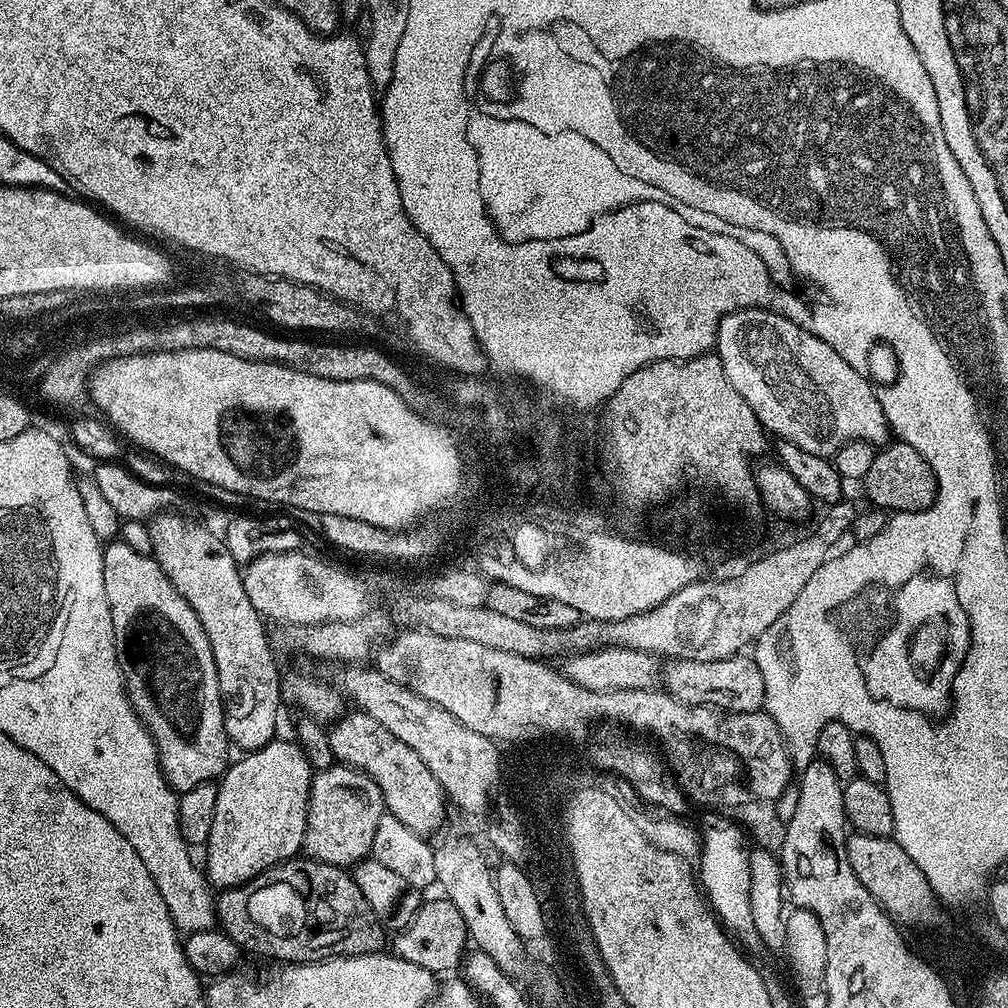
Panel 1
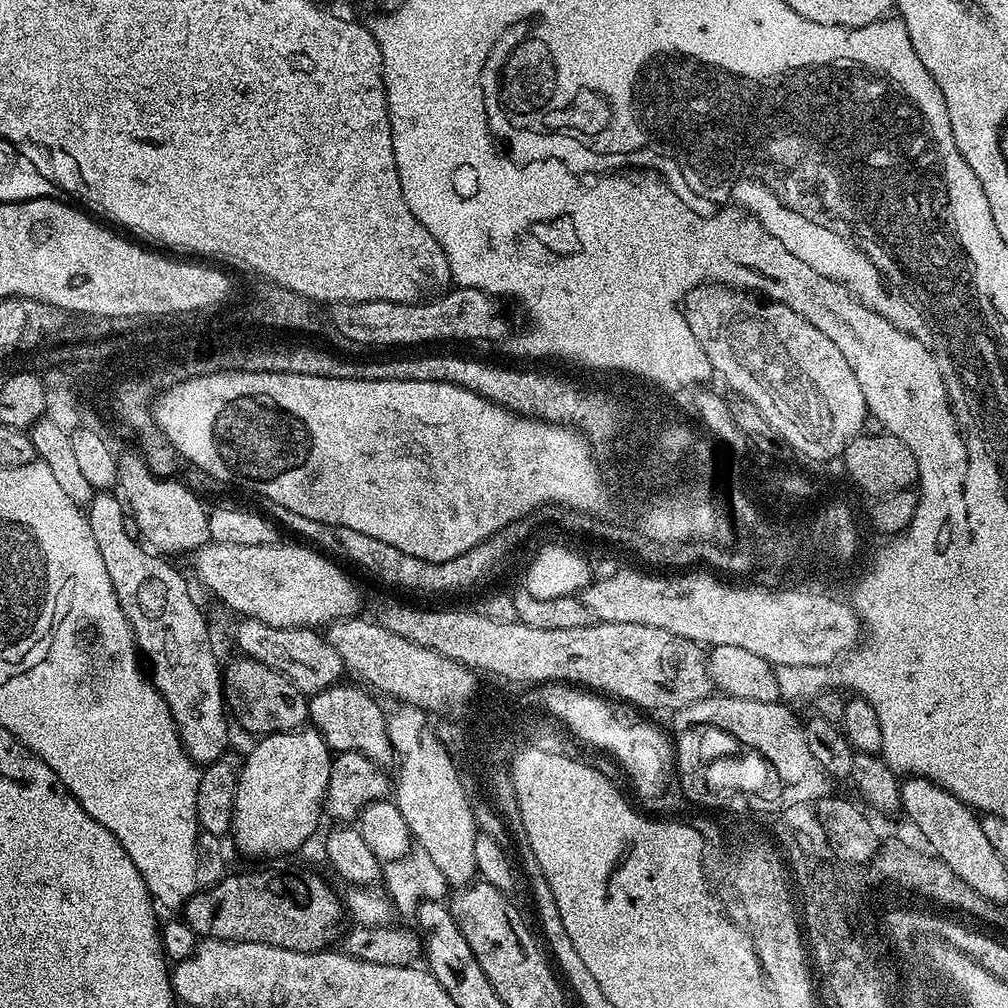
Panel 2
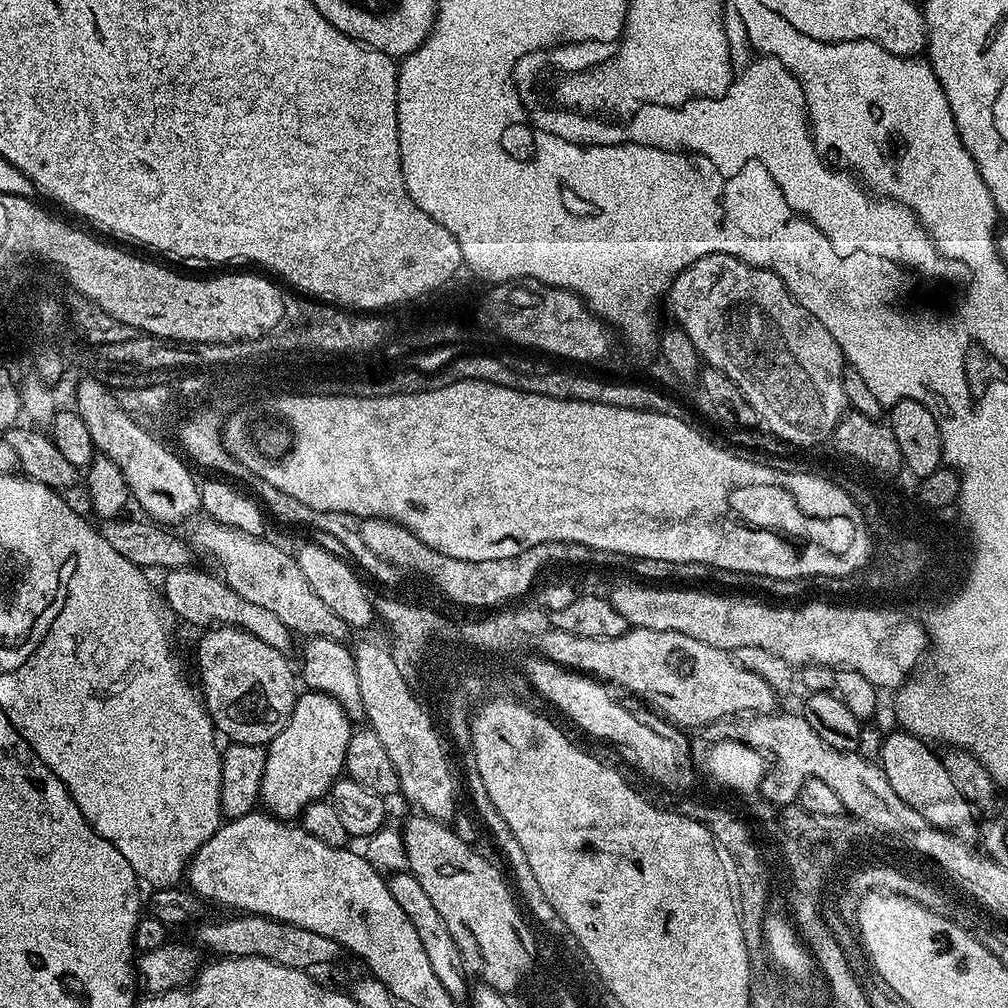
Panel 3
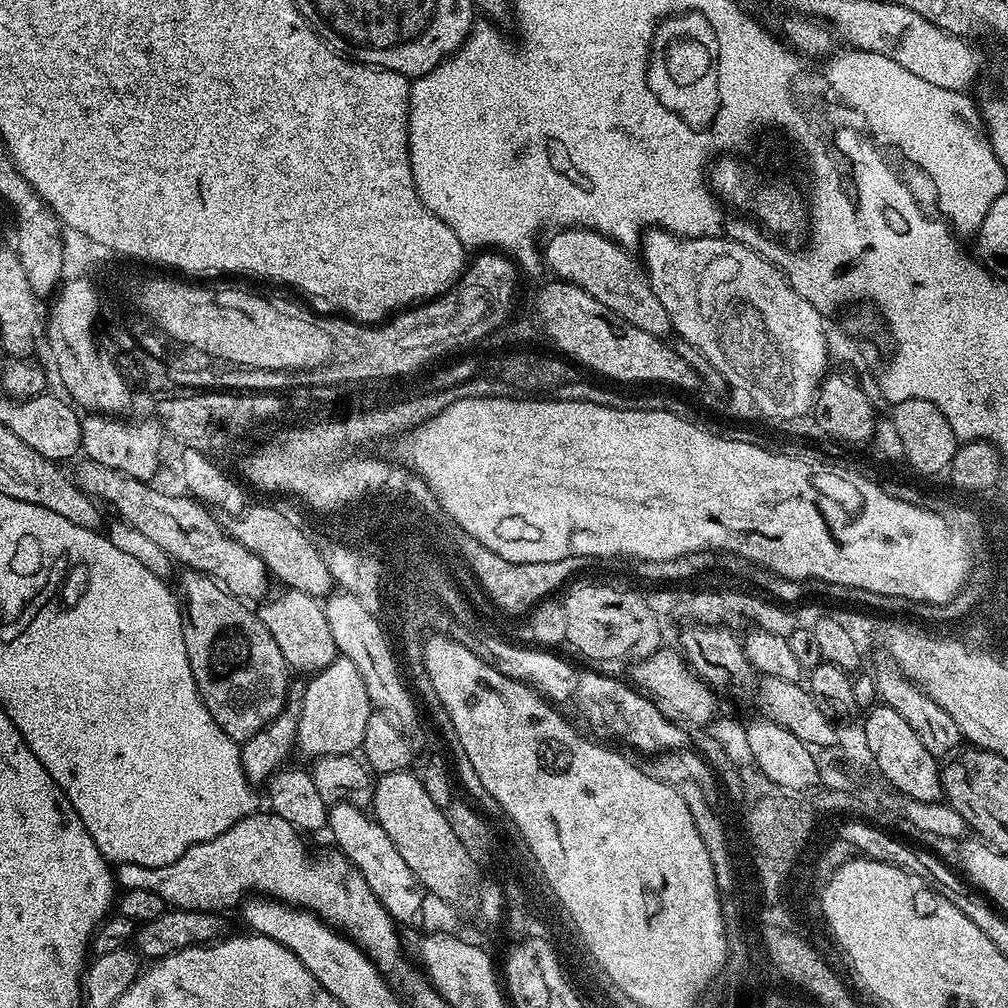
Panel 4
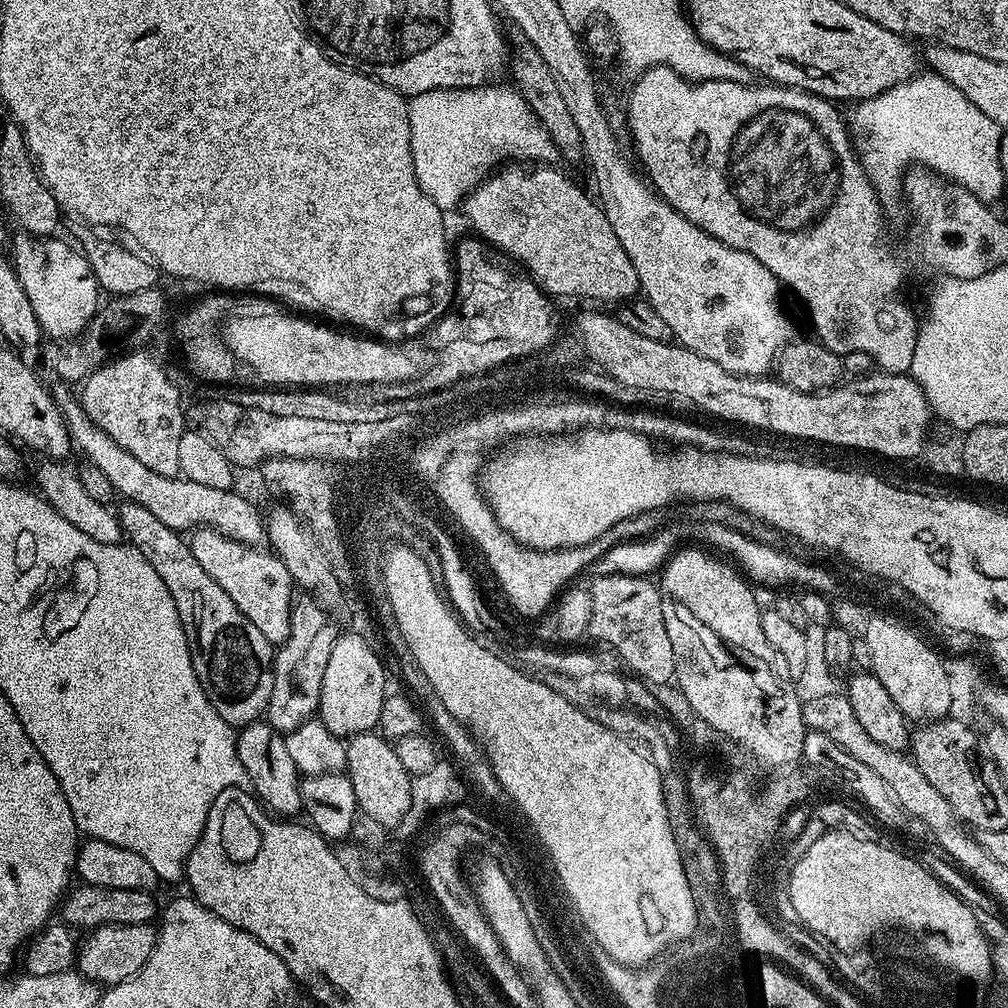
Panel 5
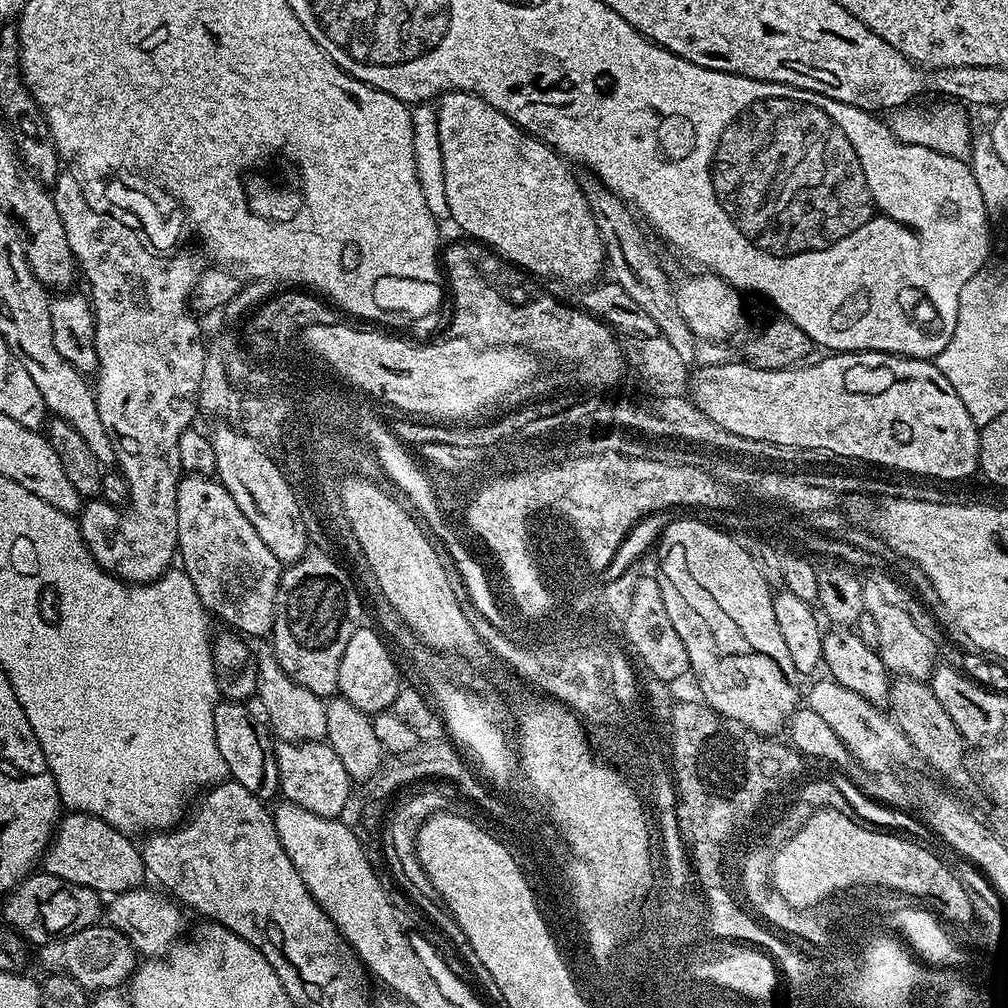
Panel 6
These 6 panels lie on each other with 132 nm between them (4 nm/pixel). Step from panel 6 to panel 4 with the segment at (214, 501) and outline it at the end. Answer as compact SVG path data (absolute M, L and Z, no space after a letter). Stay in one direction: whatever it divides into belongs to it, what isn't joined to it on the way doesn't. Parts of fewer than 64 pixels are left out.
M294 588L280 591L282 592L276 597L273 595L259 605L258 615L262 624L269 630L270 637L277 642L282 657L293 673L315 674L322 671L326 666L330 666L330 662L336 660L338 653L334 634L330 634L330 622L326 622L321 601Z

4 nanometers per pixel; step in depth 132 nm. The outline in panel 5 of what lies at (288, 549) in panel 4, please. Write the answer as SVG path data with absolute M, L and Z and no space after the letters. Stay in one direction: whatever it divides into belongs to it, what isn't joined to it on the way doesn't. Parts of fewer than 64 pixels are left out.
M61 399L59 406L60 413L64 416L66 426L70 430L75 451L77 453L80 451L87 463L98 466L98 470L102 470L102 474L110 481L110 486L114 486L117 497L137 503L138 506L144 506L159 521L172 529L195 530L201 526L207 526L243 544L260 546L265 543L265 517L246 497L239 496L236 490L210 490L210 486L201 486L193 480L158 474L150 470L146 462L138 462L138 458L130 454L130 450L120 448L118 442L114 442L114 438L107 436L84 413L84 407L80 405L79 399Z

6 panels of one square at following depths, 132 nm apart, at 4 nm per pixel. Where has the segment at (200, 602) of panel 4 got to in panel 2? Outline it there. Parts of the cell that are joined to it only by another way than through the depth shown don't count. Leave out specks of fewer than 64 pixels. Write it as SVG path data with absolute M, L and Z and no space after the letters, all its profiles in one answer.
M245 656L238 658L232 664L225 665L222 683L227 709L231 712L233 719L236 718L244 729L254 733L254 736L265 736L276 732L295 732L309 721L308 700L305 693L298 691L297 687L290 683L281 672Z

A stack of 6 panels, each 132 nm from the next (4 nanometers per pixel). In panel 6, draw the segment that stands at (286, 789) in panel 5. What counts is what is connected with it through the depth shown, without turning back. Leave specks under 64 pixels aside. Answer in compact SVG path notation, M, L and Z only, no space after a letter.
M240 702L217 703L214 710L214 734L218 742L218 754L222 754L228 767L228 776L235 783L250 790L250 794L254 794L260 801L268 802L272 795L275 797L280 791L274 740L267 727L255 728L252 725L252 720L244 707Z

